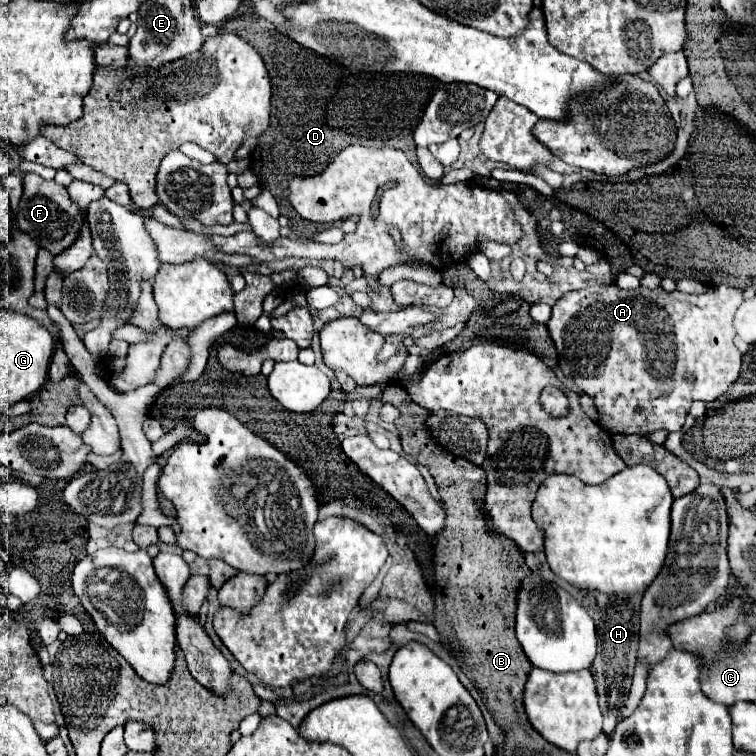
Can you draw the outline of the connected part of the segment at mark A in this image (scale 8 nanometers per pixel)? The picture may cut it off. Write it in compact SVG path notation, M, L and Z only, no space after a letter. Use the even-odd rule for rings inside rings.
M607 284L607 286L591 286L591 288L583 288L583 290L573 290L573 292L567 292L563 294L555 306L553 306L553 314L551 314L551 320L547 322L547 328L549 328L549 334L557 346L557 354L559 354L559 366L563 370L563 374L575 382L575 386L589 394L599 410L599 418L601 418L601 426L613 434L621 432L621 434L649 434L649 432L655 432L655 430L661 430L665 428L667 432L675 432L679 430L683 424L685 424L685 416L687 416L687 410L689 410L689 402L693 400L703 400L703 402L711 402L711 400L717 400L721 394L727 392L727 388L739 378L739 370L741 370L741 352L733 346L733 338L735 338L735 330L733 326L729 326L729 320L733 318L737 306L743 302L743 290L739 288L731 288L727 284L721 284L721 286L715 286L715 288L709 288L705 294L701 296L695 296L695 294L683 294L679 290L675 292L665 292L663 288L655 288L655 290L649 290L649 288L643 288L639 286L637 290L621 290L617 288L615 284ZM691 372L697 382L693 386L685 384L683 382L683 376Z

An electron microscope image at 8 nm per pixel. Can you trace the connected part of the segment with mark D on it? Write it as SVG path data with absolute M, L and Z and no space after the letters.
M253 10L235 20L225 20L223 30L247 40L261 54L273 82L271 126L259 136L259 144L251 152L251 170L259 178L259 184L277 198L279 206L281 196L287 198L291 178L323 172L329 162L351 144L389 146L403 150L415 160L413 132L431 94L437 90L433 78L421 74L369 74L349 70L345 70L343 76L343 68L337 62L275 32L275 28Z

